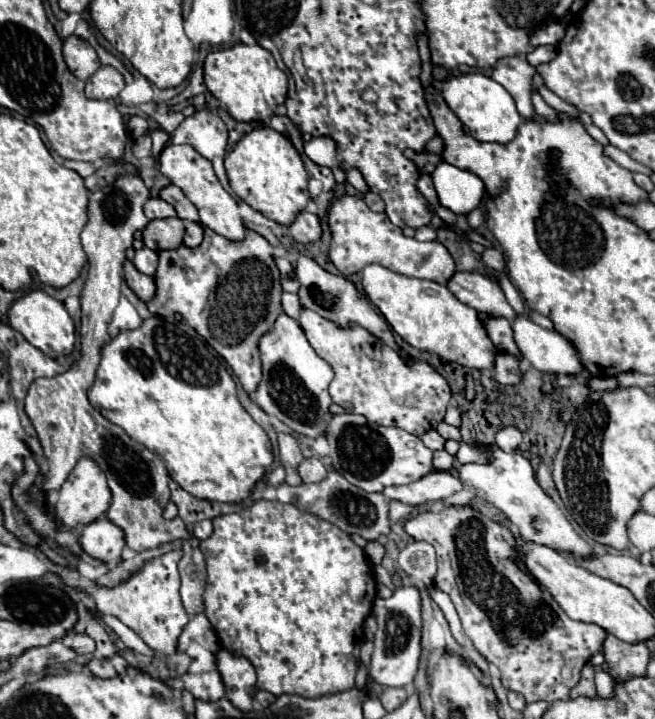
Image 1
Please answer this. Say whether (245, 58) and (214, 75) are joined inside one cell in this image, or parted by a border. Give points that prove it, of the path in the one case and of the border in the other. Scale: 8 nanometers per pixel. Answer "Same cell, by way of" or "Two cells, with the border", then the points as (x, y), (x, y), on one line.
Same cell, by way of (232, 67)

